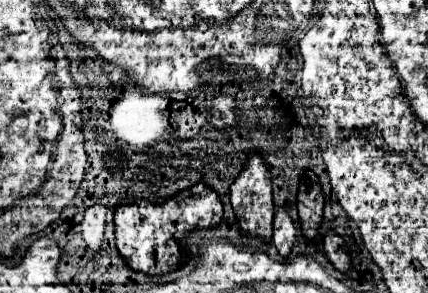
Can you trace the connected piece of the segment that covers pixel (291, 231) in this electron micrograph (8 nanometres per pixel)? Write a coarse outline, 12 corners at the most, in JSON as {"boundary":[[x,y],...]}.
{"boundary":[[288,213],[274,215],[272,243],[282,257],[288,257],[296,227]]}

